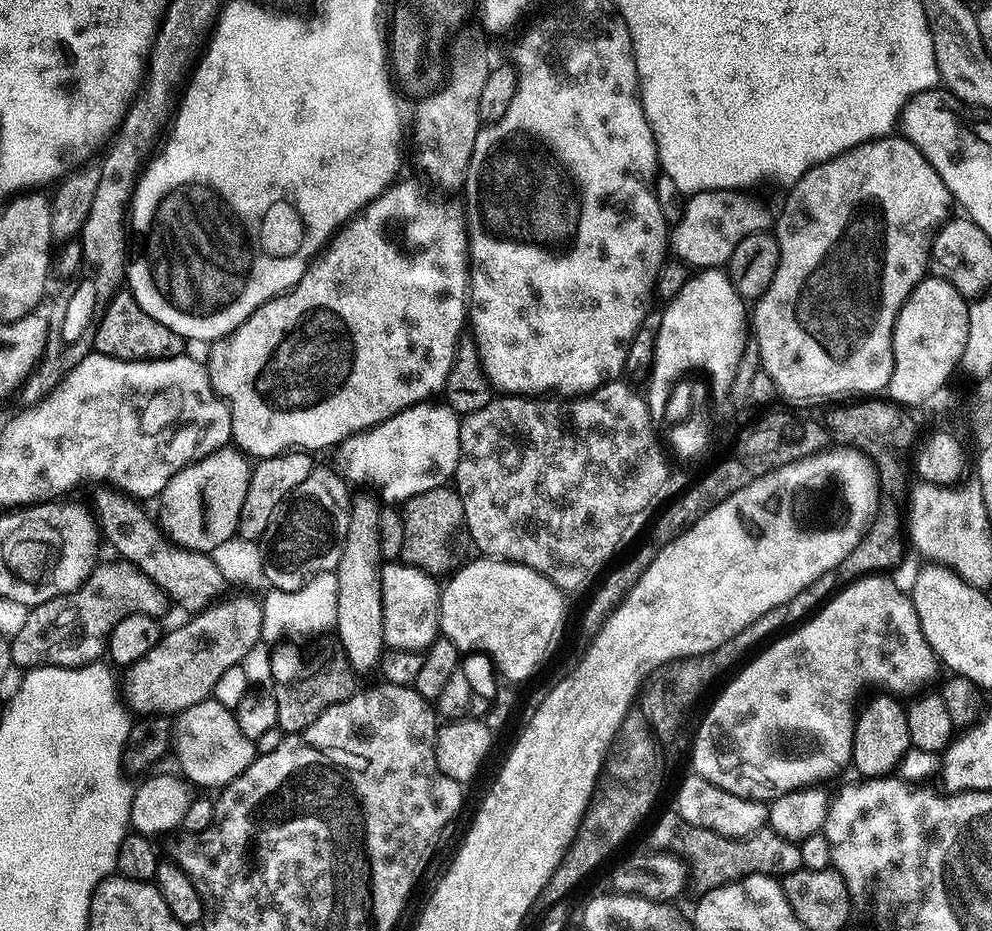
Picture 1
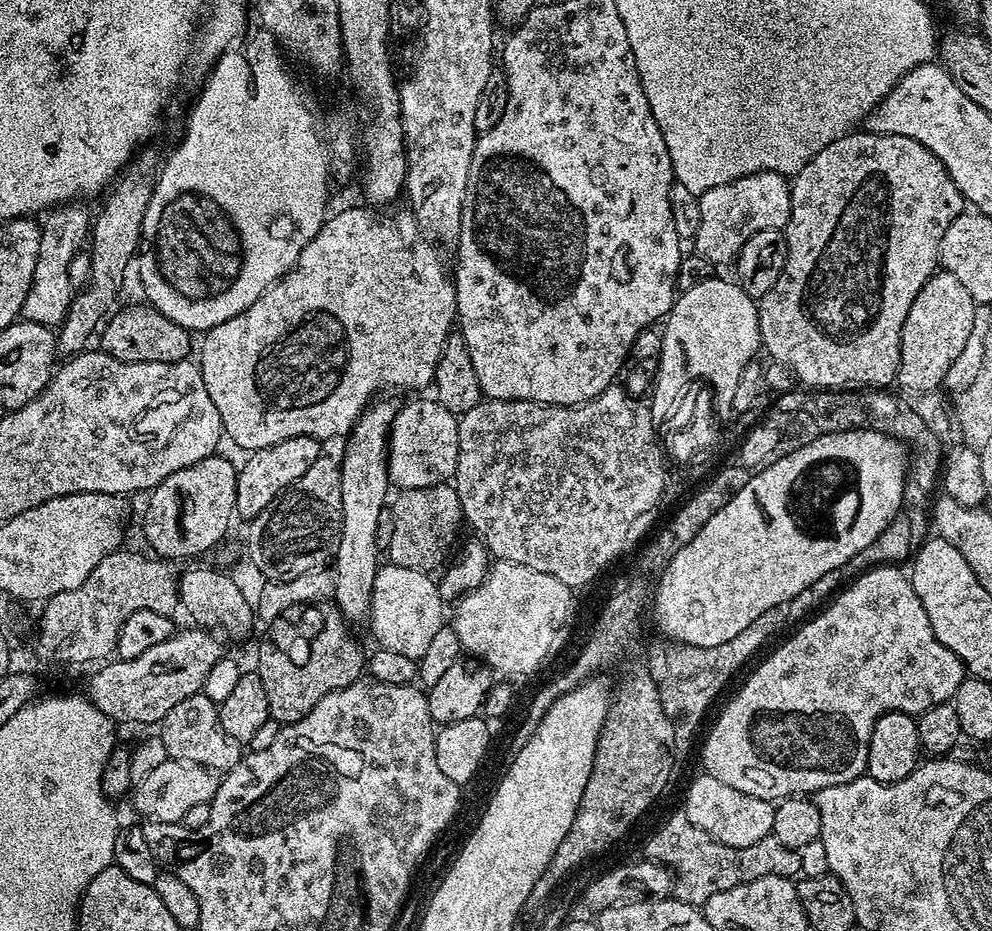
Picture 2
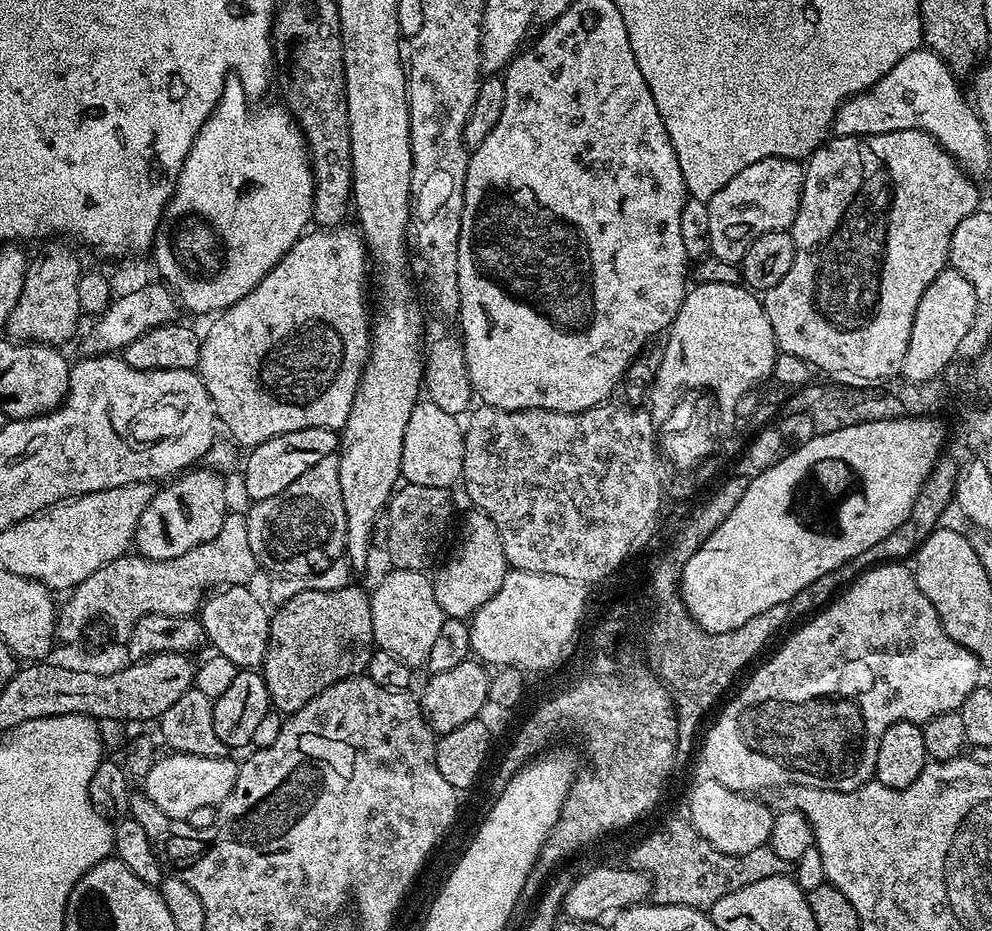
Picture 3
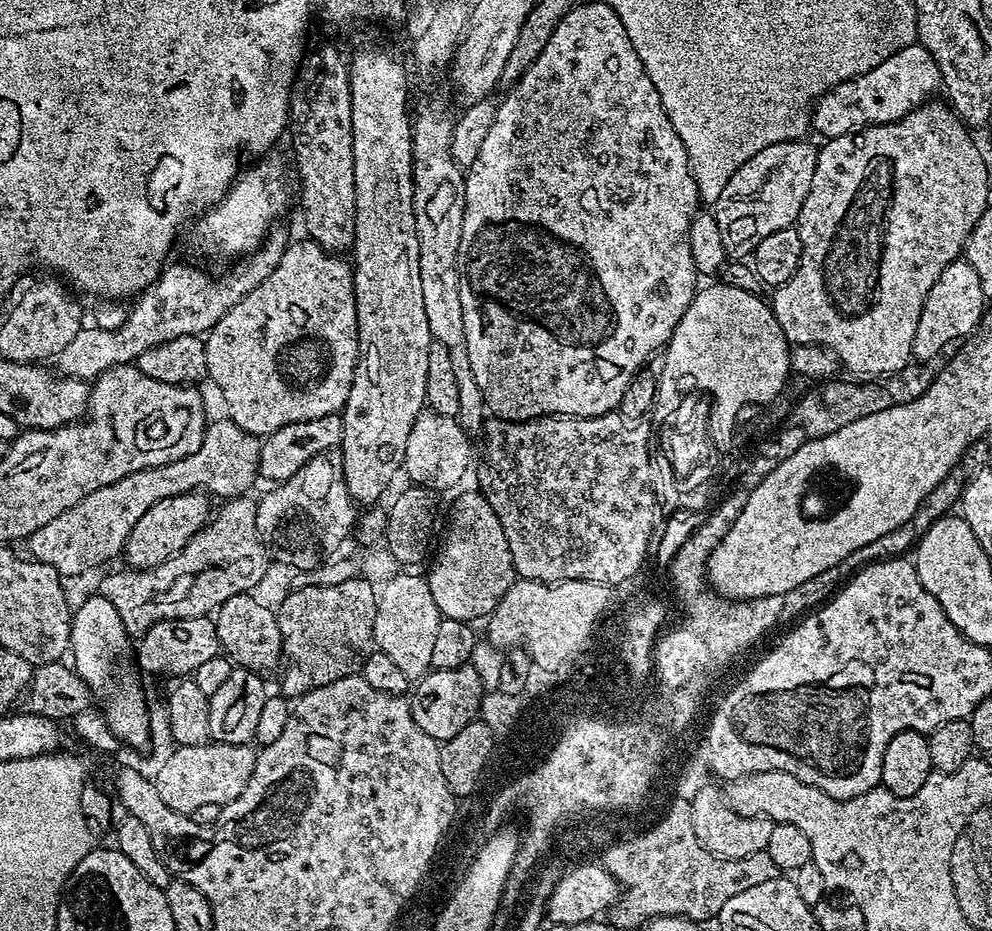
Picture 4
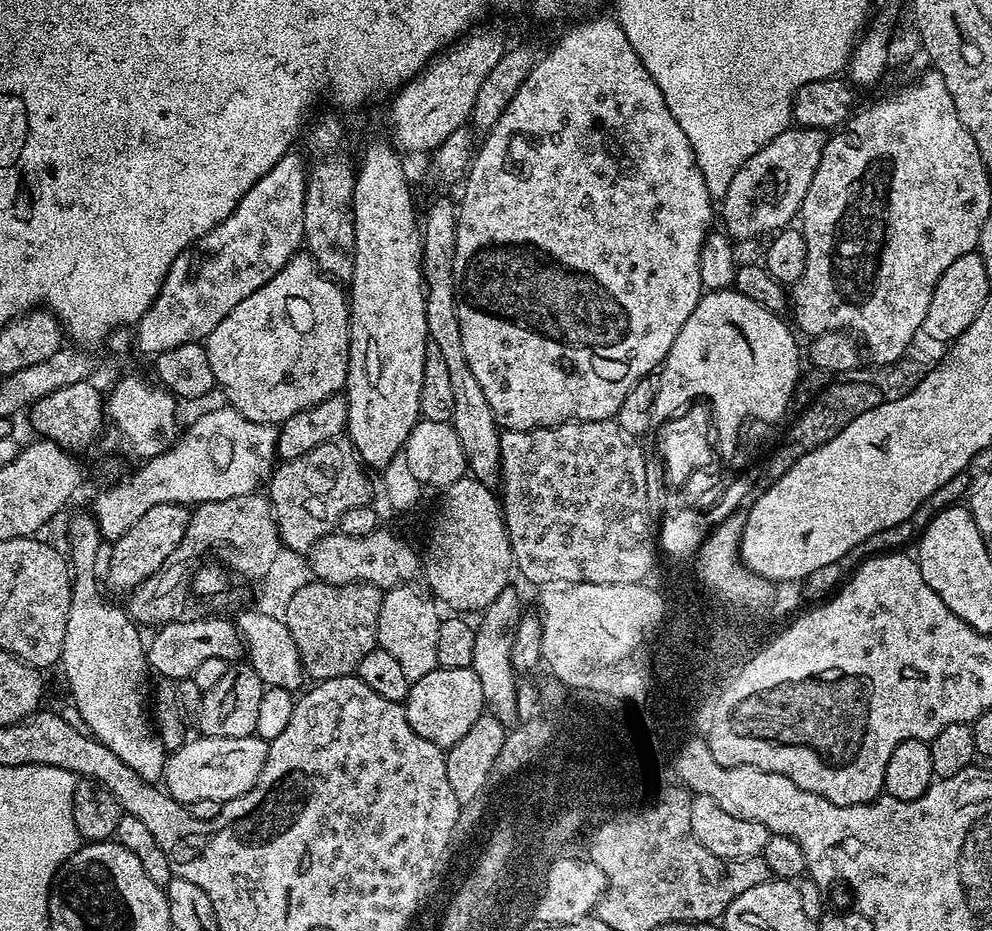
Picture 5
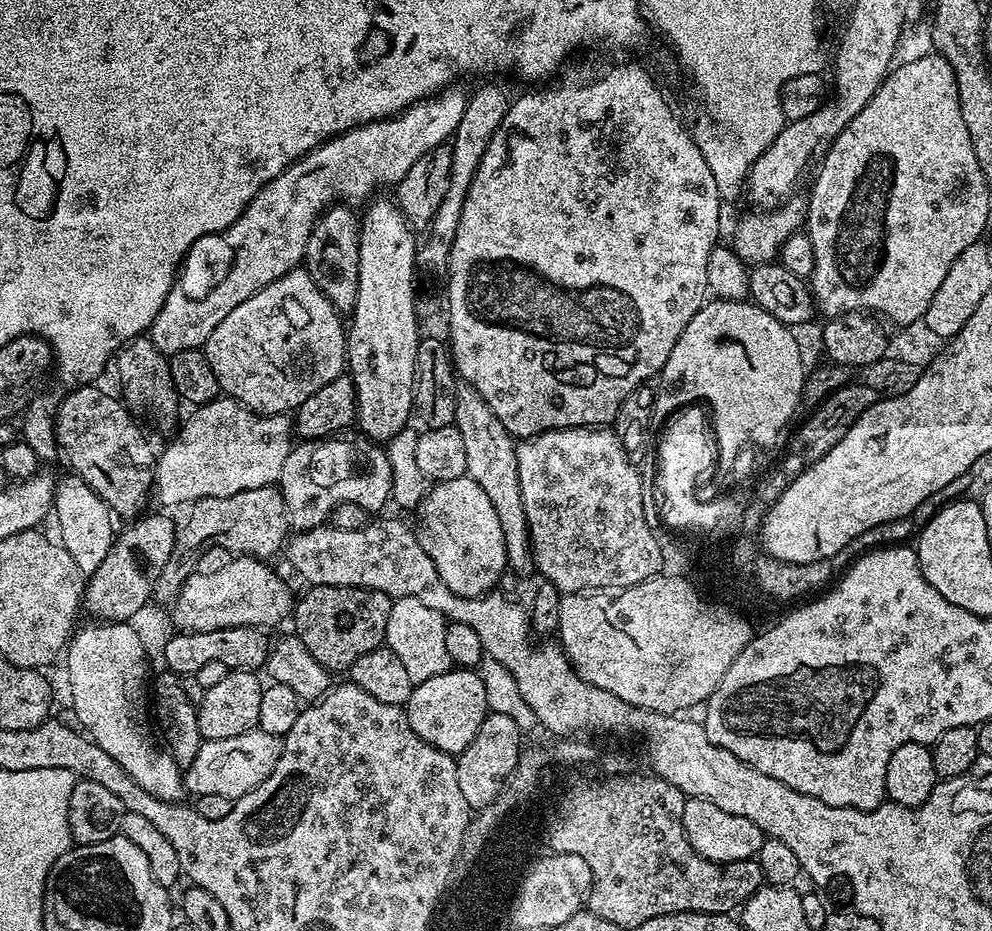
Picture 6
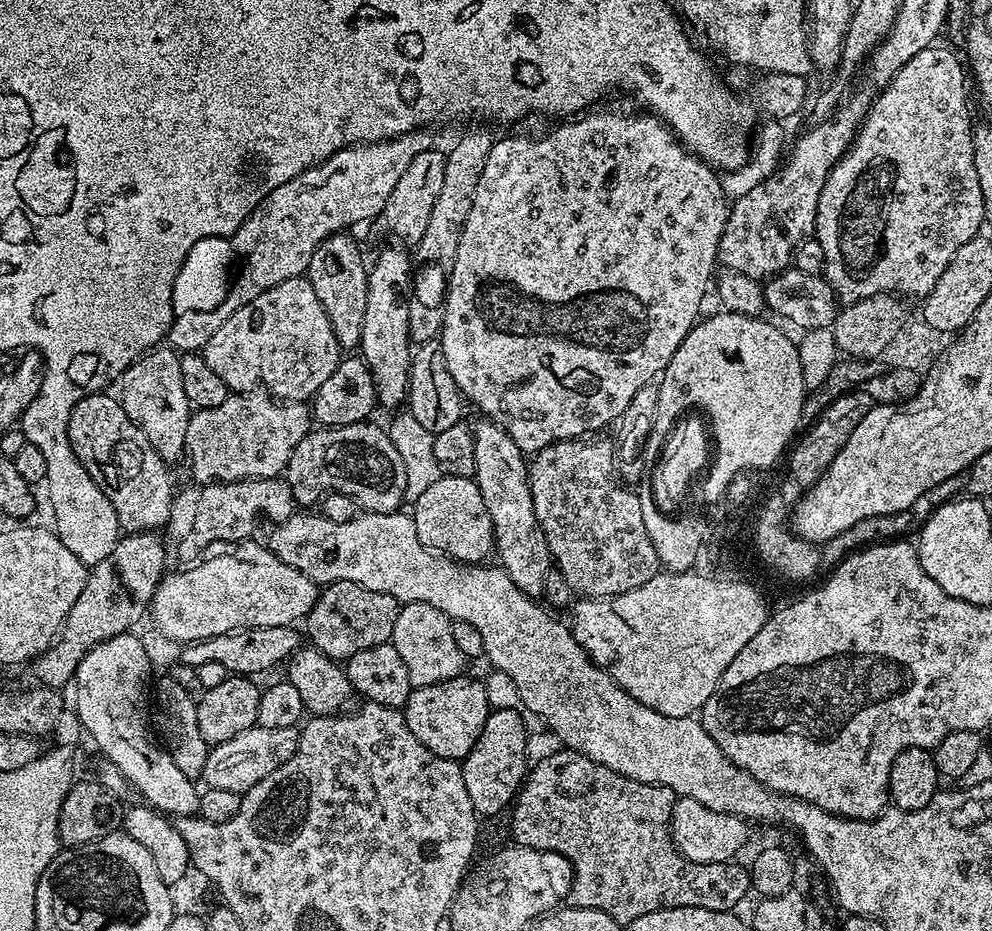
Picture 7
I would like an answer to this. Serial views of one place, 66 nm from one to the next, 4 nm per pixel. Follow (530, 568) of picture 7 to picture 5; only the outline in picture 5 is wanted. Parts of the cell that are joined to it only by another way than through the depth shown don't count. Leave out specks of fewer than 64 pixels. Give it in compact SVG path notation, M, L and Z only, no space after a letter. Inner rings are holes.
M436 200L422 216L422 274L424 275L424 305L426 306L426 326L431 343L438 346L450 374L454 394L454 414L452 429L458 434L464 451L467 471L483 484L495 485L500 475L500 433L490 402L482 394L482 386L474 379L470 362L466 362L466 350L462 350L462 326L458 322L456 305L456 283L454 282L454 254L456 253L456 213L457 205L448 200Z

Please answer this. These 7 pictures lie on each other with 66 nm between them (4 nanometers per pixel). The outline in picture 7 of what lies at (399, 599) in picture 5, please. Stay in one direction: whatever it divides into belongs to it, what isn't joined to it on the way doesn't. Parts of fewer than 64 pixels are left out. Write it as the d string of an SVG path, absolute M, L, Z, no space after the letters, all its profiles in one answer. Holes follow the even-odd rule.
M405 604L400 609L394 622L391 644L402 658L406 666L406 674L410 674L413 688L434 686L434 682L446 682L455 676L465 675L466 658L458 646L454 646L454 630L452 621L442 610L434 610L434 606L425 604Z

